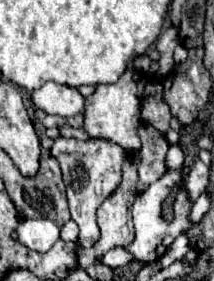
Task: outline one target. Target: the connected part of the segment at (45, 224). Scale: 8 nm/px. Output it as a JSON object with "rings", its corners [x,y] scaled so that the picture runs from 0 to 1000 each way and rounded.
{"rings":[[[117,776],[89,790],[79,847],[164,897],[220,897],[276,854],[276,804],[220,776]]]}

